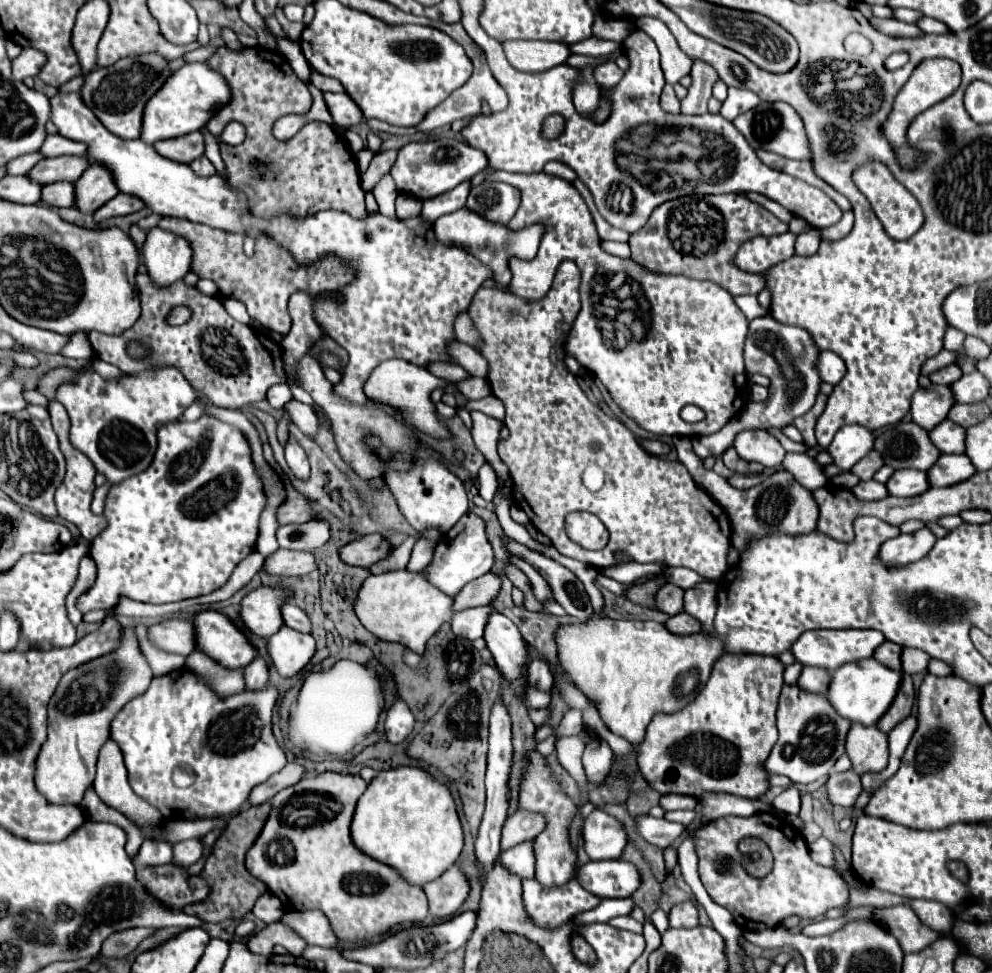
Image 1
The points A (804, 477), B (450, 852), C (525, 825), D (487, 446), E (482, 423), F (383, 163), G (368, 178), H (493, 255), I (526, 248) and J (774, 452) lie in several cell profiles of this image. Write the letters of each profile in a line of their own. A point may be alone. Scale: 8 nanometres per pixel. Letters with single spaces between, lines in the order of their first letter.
A
B
C
D E
F G
H I
J

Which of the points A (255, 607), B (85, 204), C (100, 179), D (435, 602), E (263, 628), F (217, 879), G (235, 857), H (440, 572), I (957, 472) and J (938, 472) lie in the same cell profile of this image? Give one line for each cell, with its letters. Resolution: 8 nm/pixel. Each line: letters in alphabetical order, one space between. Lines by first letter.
A E
B C
D
F G
H
I J

